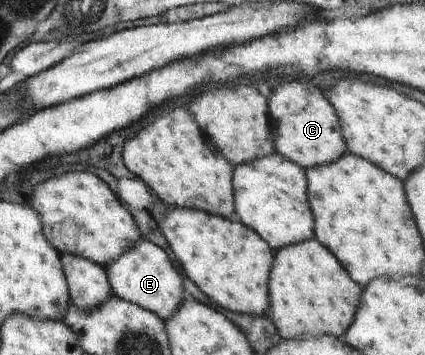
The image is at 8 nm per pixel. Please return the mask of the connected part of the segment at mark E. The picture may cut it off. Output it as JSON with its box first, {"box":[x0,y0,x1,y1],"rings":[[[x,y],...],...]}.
{"box":[105,239,187,322],"rings":[[[141,239],[117,261],[105,266],[105,269],[115,297],[152,311],[164,322],[180,308],[187,297],[183,279],[165,250],[147,239]]]}

